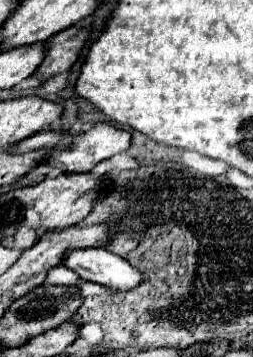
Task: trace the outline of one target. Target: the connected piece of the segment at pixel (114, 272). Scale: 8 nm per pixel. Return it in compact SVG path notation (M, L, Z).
M105 248L75 250L65 258L65 266L77 272L83 280L97 282L113 290L131 290L143 282L143 274L137 268Z

